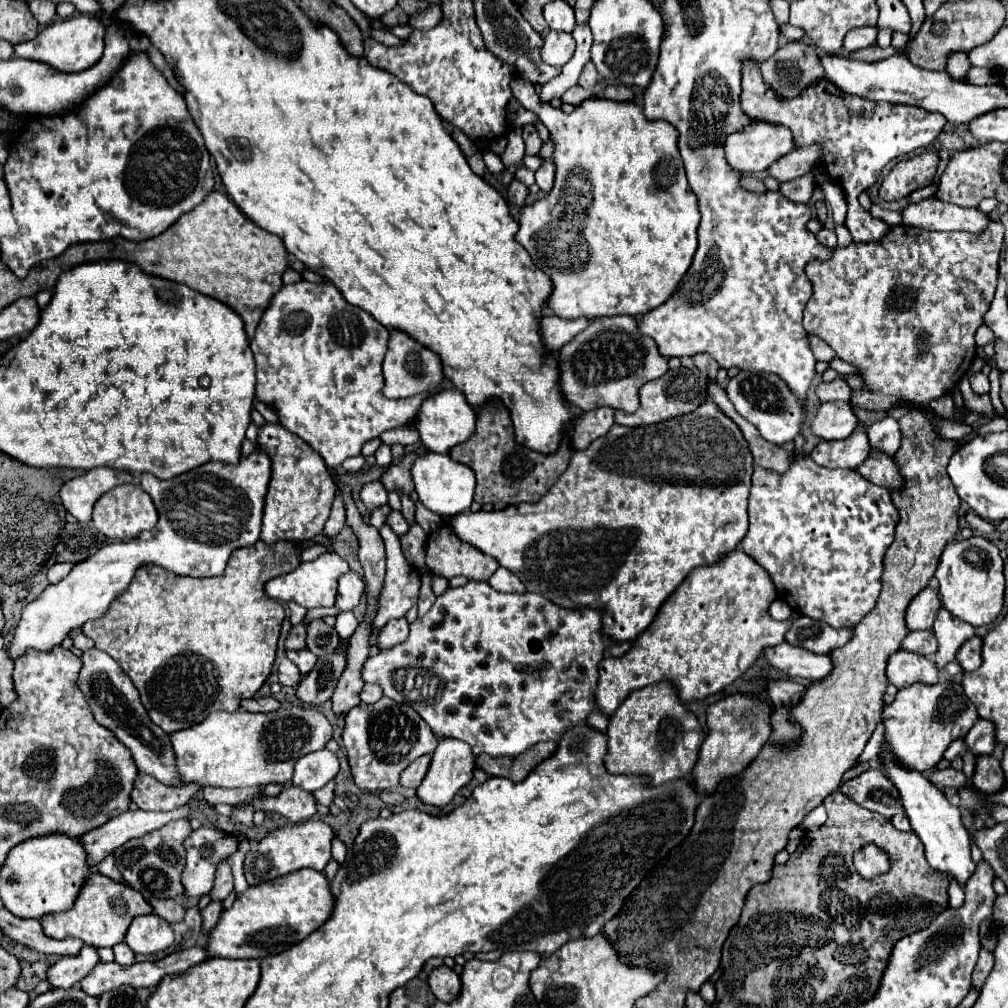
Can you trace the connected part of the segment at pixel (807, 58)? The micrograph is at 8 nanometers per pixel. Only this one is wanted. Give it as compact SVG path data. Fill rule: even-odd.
M791 41L761 63L761 77L783 99L793 99L801 89L825 79L819 53L805 41Z

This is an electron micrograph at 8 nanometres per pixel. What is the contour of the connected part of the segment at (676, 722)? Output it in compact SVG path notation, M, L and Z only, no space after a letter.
M657 683L649 687L641 687L633 691L621 707L611 715L607 725L607 755L605 755L605 769L613 775L645 775L649 777L649 785L663 785L667 781L685 777L693 765L697 763L699 751L691 751L683 745L683 735L687 731L699 731L697 717L677 699L675 687L671 683Z

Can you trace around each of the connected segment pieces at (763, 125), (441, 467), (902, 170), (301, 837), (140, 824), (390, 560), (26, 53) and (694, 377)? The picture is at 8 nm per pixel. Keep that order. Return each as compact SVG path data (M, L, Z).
M753 121L745 129L727 137L725 157L727 157L729 165L733 165L733 169L737 169L741 173L749 173L749 175L761 175L769 169L771 163L775 163L779 157L787 155L793 147L795 147L795 141L793 141L793 133L789 131L789 127L767 123L767 121Z
M435 453L419 455L411 467L411 479L415 485L415 493L419 495L419 501L437 515L451 517L467 511L473 503L473 491L475 491L473 471L453 461L449 455L435 455Z
M923 151L911 159L899 161L879 187L879 197L883 201L901 201L909 197L915 189L927 187L937 171L939 157L935 151Z
M307 821L297 825L285 825L273 833L269 833L259 843L253 843L249 853L245 855L245 877L249 885L259 885L261 881L271 881L281 875L293 873L303 867L311 867L323 871L331 859L331 841L335 833L323 821Z
M183 805L167 813L145 813L137 809L137 811L125 811L121 813L121 817L109 819L105 825L91 829L81 837L85 851L89 855L89 865L95 867L103 857L113 853L119 845L123 845L129 839L143 837L145 833L161 829L169 821L189 819L191 811L193 811L191 805Z
M385 523L381 527L381 537L387 551L387 575L379 597L379 613L375 617L375 627L381 629L389 619L405 617L405 613L417 603L421 573L409 565L401 553L399 537Z
M77 15L69 19L61 19L45 27L35 41L23 41L15 45L15 55L23 59L35 59L35 61L45 61L51 63L57 71L65 73L75 73L75 71L85 71L93 67L101 55L103 55L103 39L105 39L105 27L101 21L93 15Z
M679 367L675 371L667 371L663 377L653 379L641 387L641 407L627 415L625 411L615 411L615 423L617 425L627 425L627 427L639 427L639 425L653 425L661 423L665 419L673 419L677 415L691 413L699 405L707 401L707 375L701 373L695 367Z

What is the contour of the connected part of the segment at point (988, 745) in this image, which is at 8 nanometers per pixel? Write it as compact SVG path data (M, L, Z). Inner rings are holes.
M979 719L969 729L969 733L963 737L963 741L965 741L967 749L973 755L989 755L989 753L993 753L993 749L995 749L995 729L993 729L993 723L985 721L985 719Z

